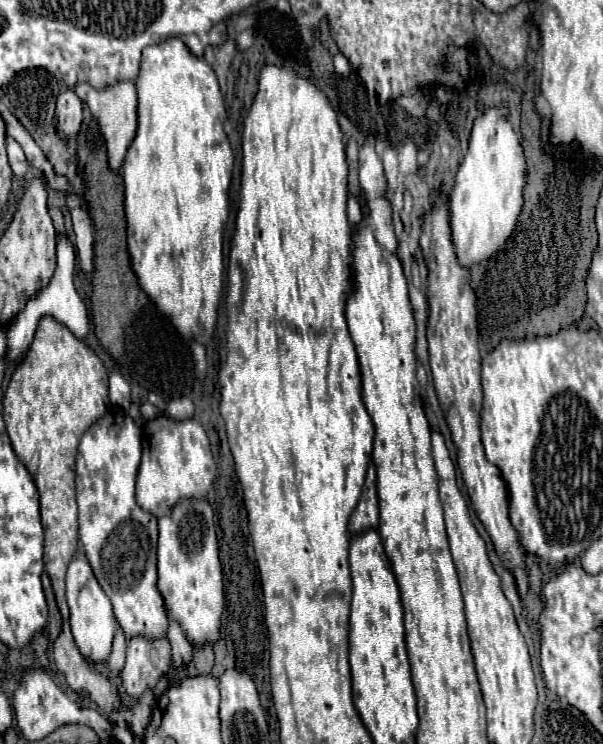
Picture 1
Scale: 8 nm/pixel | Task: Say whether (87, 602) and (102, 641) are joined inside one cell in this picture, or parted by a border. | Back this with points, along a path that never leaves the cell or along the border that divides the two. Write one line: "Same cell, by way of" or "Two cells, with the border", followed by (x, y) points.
Same cell, by way of (98, 622)

